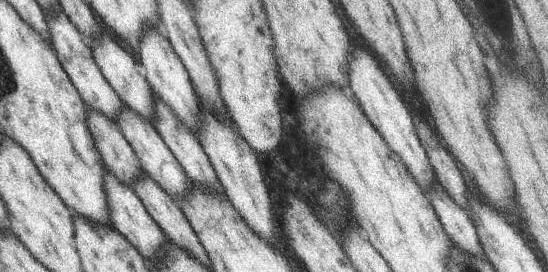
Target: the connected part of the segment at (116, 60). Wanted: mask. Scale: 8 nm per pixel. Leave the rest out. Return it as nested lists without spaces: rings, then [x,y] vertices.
[[[104,32],[94,36],[87,43],[91,47],[96,65],[100,68],[102,75],[116,92],[116,95],[123,100],[124,105],[133,109],[142,117],[153,121],[155,101],[152,97],[154,97],[154,93],[140,68],[140,62],[133,59],[132,55],[114,40],[114,37],[111,38]]]

